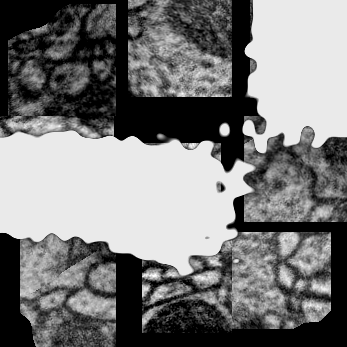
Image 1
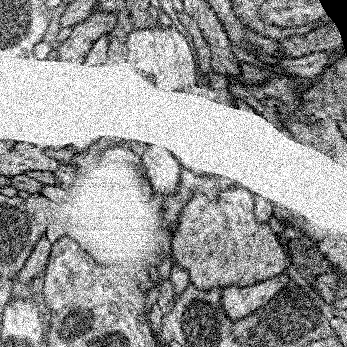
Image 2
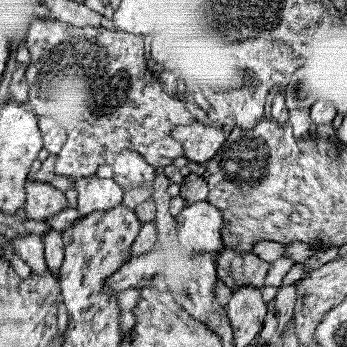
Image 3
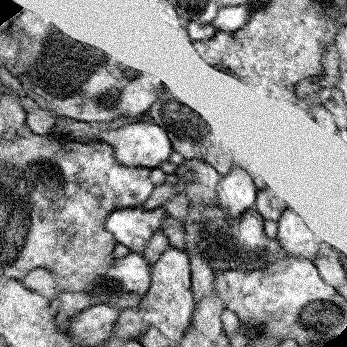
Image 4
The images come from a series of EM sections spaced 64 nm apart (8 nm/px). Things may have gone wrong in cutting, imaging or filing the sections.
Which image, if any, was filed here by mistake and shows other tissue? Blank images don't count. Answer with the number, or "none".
2

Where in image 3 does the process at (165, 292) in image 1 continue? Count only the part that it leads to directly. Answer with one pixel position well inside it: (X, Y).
(285, 301)

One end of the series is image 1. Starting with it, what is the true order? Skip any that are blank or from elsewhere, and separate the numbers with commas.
1, 4, 3

